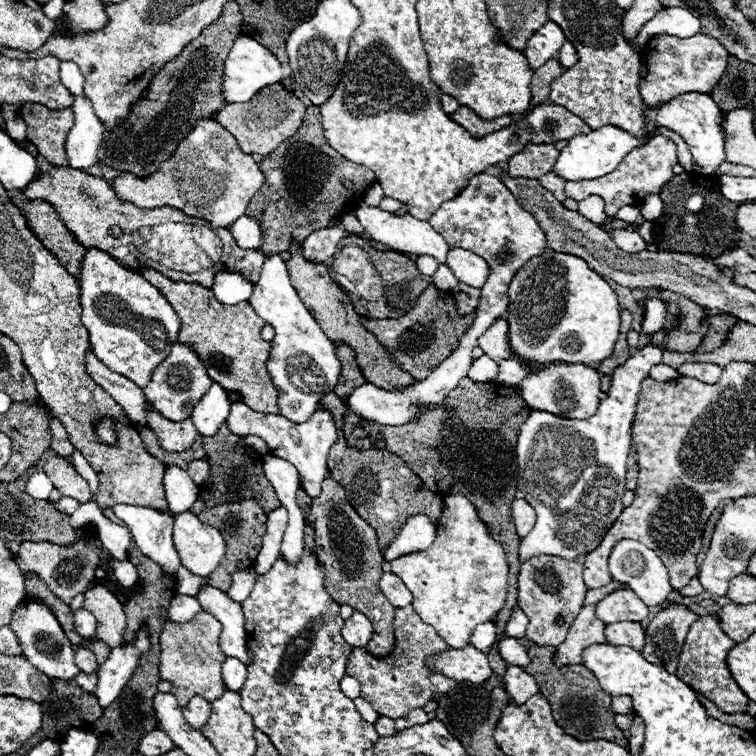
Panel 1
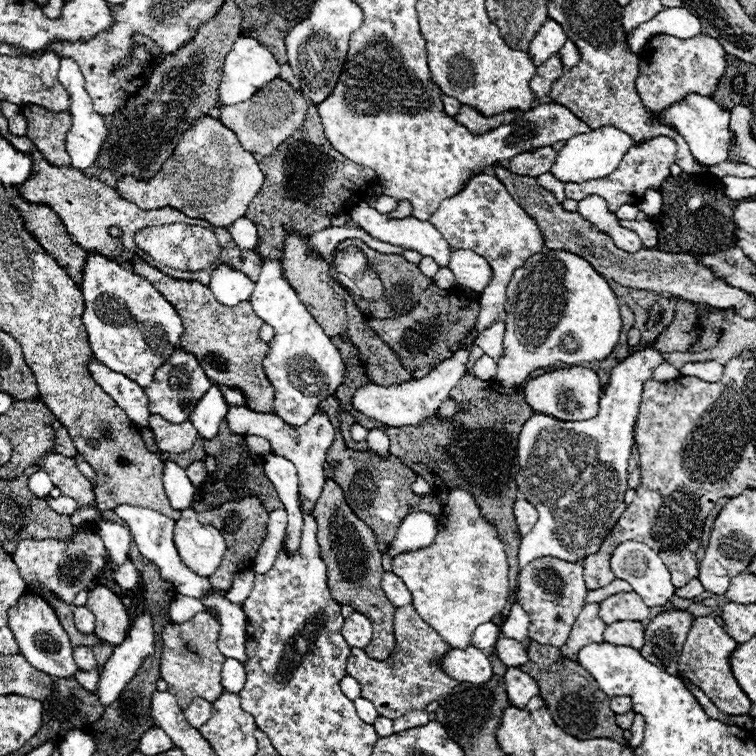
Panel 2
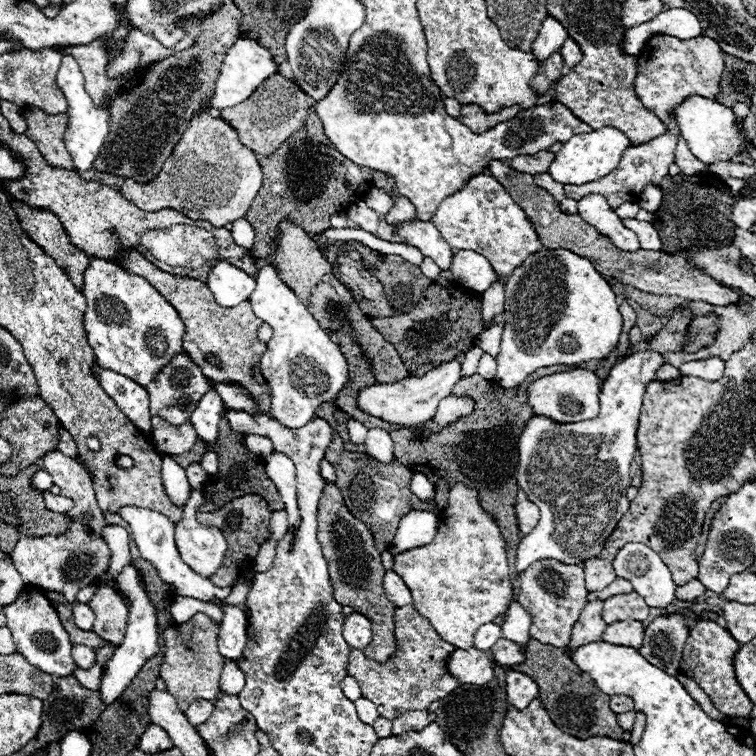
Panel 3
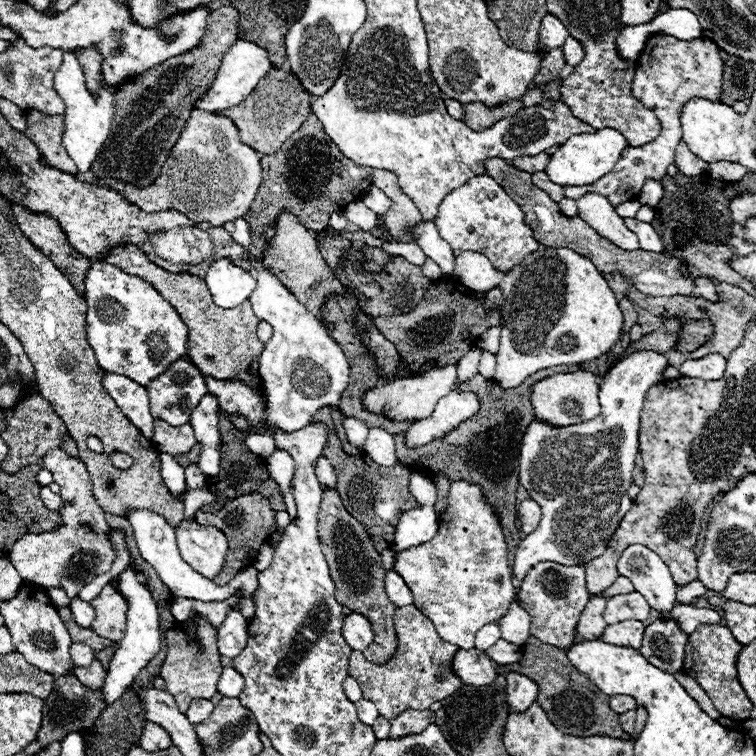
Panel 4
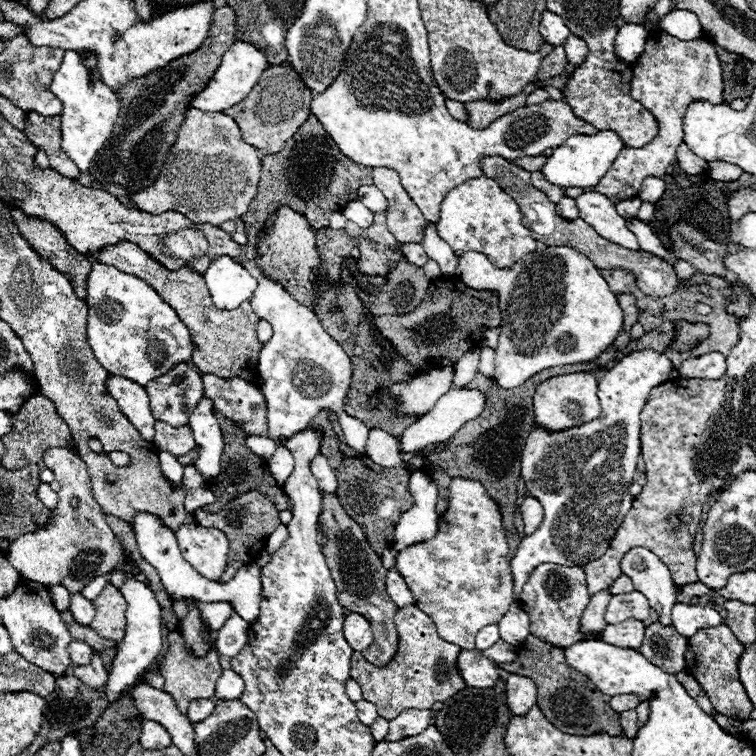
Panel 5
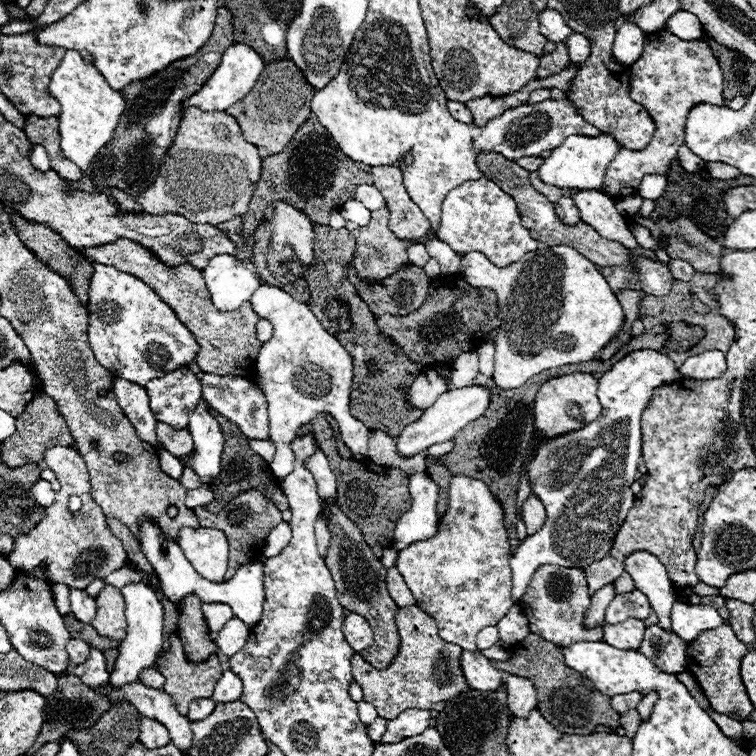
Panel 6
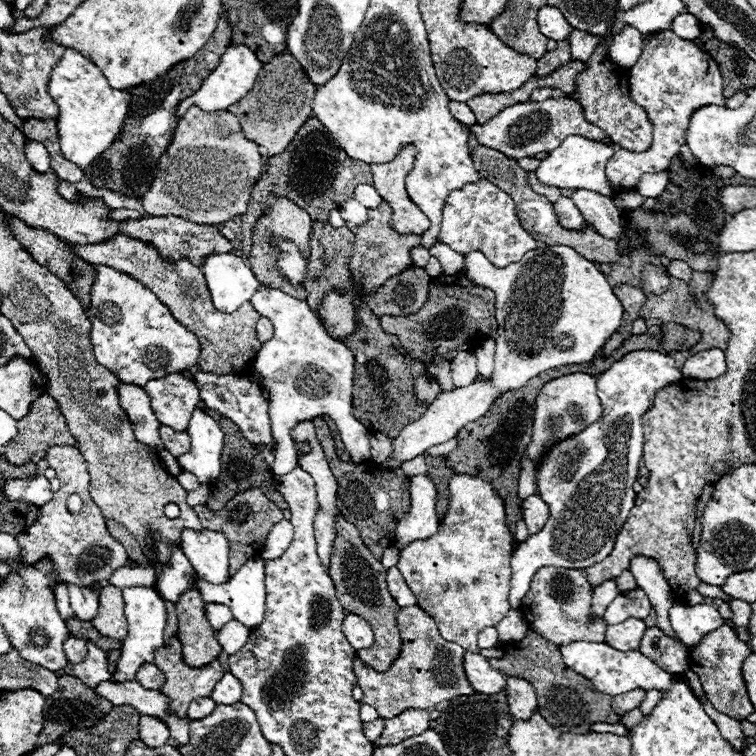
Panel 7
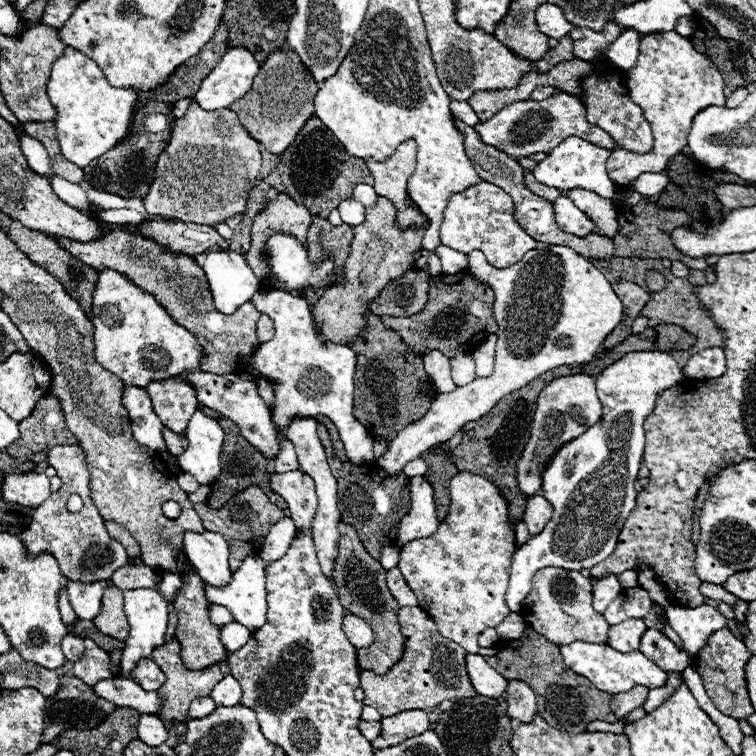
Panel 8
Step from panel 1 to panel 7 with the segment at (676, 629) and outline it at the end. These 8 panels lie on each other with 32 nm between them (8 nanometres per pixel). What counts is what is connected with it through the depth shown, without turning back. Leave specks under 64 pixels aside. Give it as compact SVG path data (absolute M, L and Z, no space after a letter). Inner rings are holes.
M646 628L638 648L646 658L658 664L670 674L682 674L688 670L688 650L682 642L672 640L658 628Z

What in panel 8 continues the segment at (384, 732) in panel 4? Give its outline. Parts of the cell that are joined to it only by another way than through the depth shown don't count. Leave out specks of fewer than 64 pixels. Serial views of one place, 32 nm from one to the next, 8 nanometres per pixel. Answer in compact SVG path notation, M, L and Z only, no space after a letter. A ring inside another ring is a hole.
M364 720L358 722L358 730L360 730L360 734L362 734L366 740L374 740L374 738L380 734L380 728L382 728L380 722L364 722Z

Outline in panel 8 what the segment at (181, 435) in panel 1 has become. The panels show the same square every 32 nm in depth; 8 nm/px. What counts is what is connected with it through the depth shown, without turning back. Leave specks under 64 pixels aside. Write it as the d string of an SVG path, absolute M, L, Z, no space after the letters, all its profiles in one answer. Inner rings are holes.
M162 430L162 434L164 434L164 438L166 438L166 448L168 448L168 452L174 454L174 456L182 454L182 450L188 446L186 436L178 436L178 434L170 432L170 430Z

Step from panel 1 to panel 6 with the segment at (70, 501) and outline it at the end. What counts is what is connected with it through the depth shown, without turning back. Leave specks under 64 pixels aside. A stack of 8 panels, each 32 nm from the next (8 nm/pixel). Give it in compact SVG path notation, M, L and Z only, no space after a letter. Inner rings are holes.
M38 480L36 484L32 484L32 488L28 490L28 498L32 498L42 506L50 506L54 503L55 492L52 492L50 484L46 480Z

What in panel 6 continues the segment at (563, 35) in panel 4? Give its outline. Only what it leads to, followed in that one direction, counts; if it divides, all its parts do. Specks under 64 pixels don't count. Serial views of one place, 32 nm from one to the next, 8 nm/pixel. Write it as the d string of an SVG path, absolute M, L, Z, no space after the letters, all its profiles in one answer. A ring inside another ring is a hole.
M544 8L542 12L540 12L540 32L548 38L548 40L552 40L552 42L562 42L562 40L566 40L570 34L572 34L572 30L570 30L570 26L566 24L566 20L564 20L564 16L558 12L558 10L550 10L550 8Z

